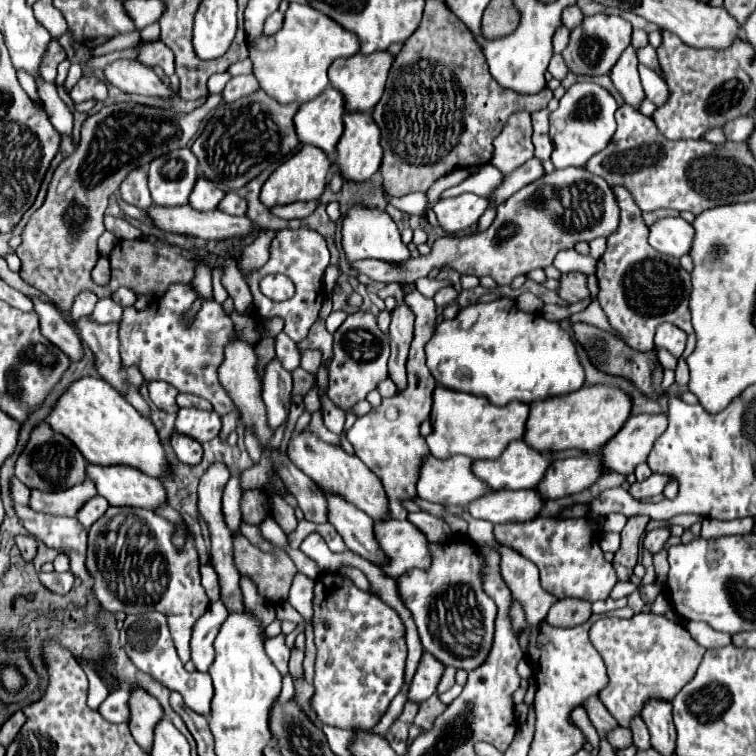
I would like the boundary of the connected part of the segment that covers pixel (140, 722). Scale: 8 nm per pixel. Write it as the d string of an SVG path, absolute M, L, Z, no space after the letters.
M132 686L128 708L130 708L130 720L128 720L130 732L132 732L134 740L142 746L142 750L150 752L150 748L152 748L152 730L154 730L156 722L164 716L162 706L144 688Z

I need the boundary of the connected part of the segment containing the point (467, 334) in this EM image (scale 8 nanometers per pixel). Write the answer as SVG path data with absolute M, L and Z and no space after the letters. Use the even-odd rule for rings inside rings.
M498 298L492 302L476 302L460 308L456 318L442 320L426 344L426 364L438 384L476 396L488 396L496 406L512 400L530 404L552 396L564 396L584 386L584 370L578 362L576 348L568 332L558 322L542 318L542 314L526 314L518 310L514 298Z

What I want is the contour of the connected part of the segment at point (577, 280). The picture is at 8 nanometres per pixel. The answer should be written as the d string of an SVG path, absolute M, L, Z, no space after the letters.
M568 272L560 278L560 288L558 294L566 302L580 302L588 300L590 292L586 288L586 276L582 272Z

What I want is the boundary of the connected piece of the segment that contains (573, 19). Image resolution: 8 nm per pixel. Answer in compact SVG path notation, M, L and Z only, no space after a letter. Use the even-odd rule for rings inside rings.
M570 6L570 8L564 10L564 14L562 14L562 22L564 22L564 26L566 26L568 30L580 26L582 20L584 20L584 16L582 16L582 12L578 10L578 6Z

